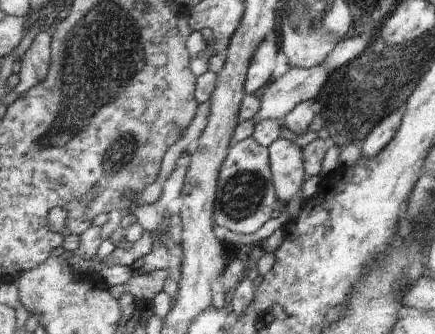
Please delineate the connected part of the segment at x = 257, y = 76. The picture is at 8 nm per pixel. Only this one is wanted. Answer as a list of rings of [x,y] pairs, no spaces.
[[[263,39],[259,49],[253,53],[253,59],[248,69],[247,81],[245,82],[245,93],[257,93],[265,85],[273,81],[273,69],[275,69],[275,59],[281,50],[280,45],[275,41]]]

